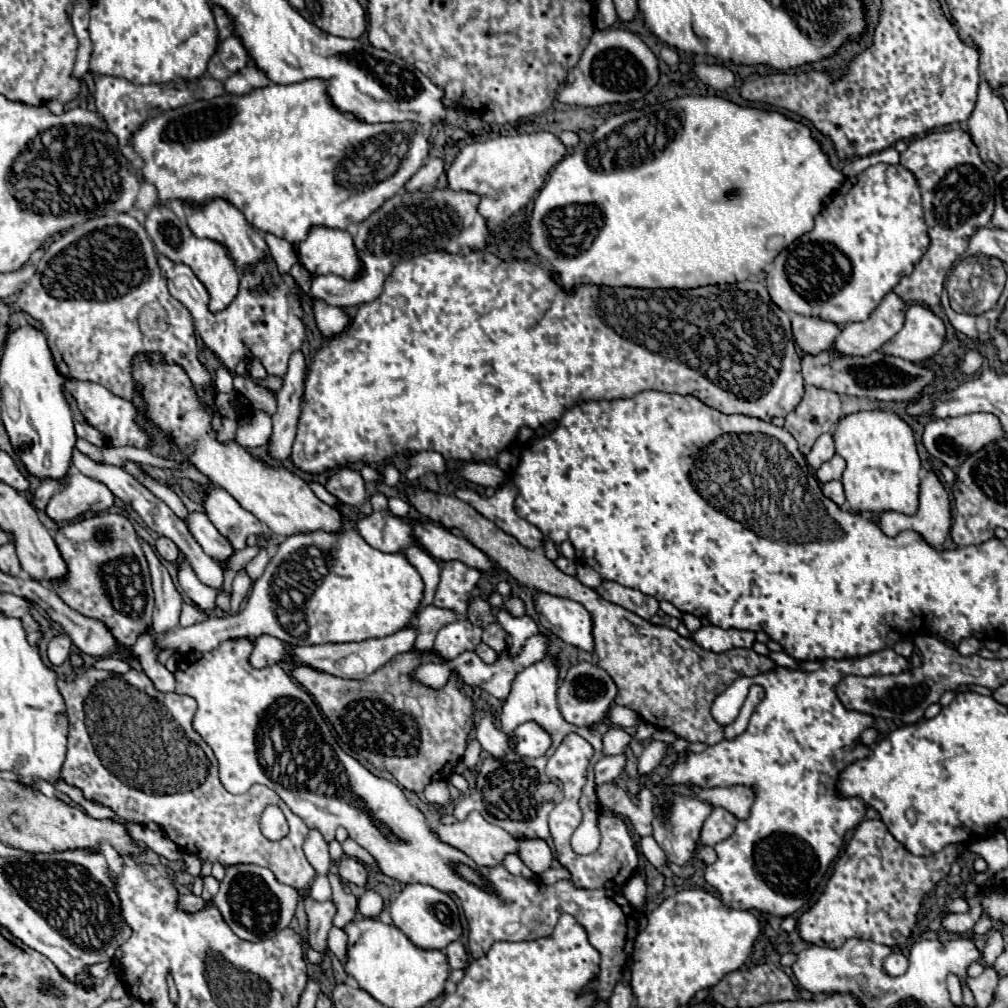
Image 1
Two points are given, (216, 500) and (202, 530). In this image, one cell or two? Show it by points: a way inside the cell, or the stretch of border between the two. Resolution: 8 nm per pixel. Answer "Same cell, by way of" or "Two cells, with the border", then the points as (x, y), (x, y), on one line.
Two cells, with the border (205, 513), (210, 523), (213, 523), (213, 526), (217, 528), (219, 534), (229, 541), (230, 547), (234, 552)

